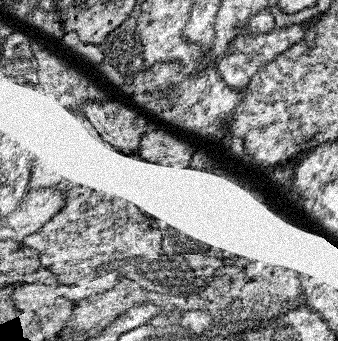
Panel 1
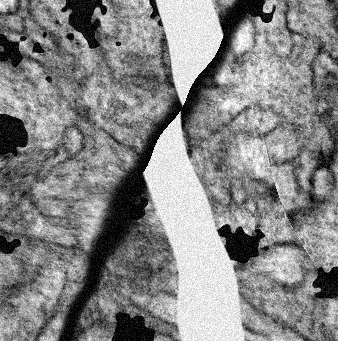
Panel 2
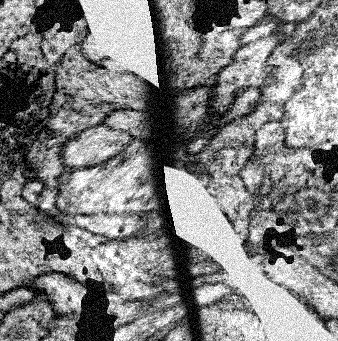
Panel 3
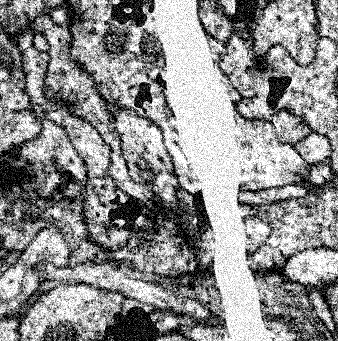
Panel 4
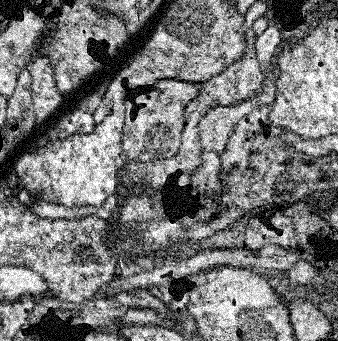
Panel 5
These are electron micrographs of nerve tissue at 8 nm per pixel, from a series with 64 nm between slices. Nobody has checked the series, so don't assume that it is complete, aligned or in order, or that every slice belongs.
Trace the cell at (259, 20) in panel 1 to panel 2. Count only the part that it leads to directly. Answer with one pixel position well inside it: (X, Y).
(33, 31)

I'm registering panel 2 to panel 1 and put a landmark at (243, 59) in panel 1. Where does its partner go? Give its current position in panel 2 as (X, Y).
(62, 59)

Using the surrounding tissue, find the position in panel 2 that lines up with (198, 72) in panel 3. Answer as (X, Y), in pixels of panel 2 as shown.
(128, 76)

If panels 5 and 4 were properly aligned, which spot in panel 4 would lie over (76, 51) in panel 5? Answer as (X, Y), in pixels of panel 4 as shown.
(298, 29)

